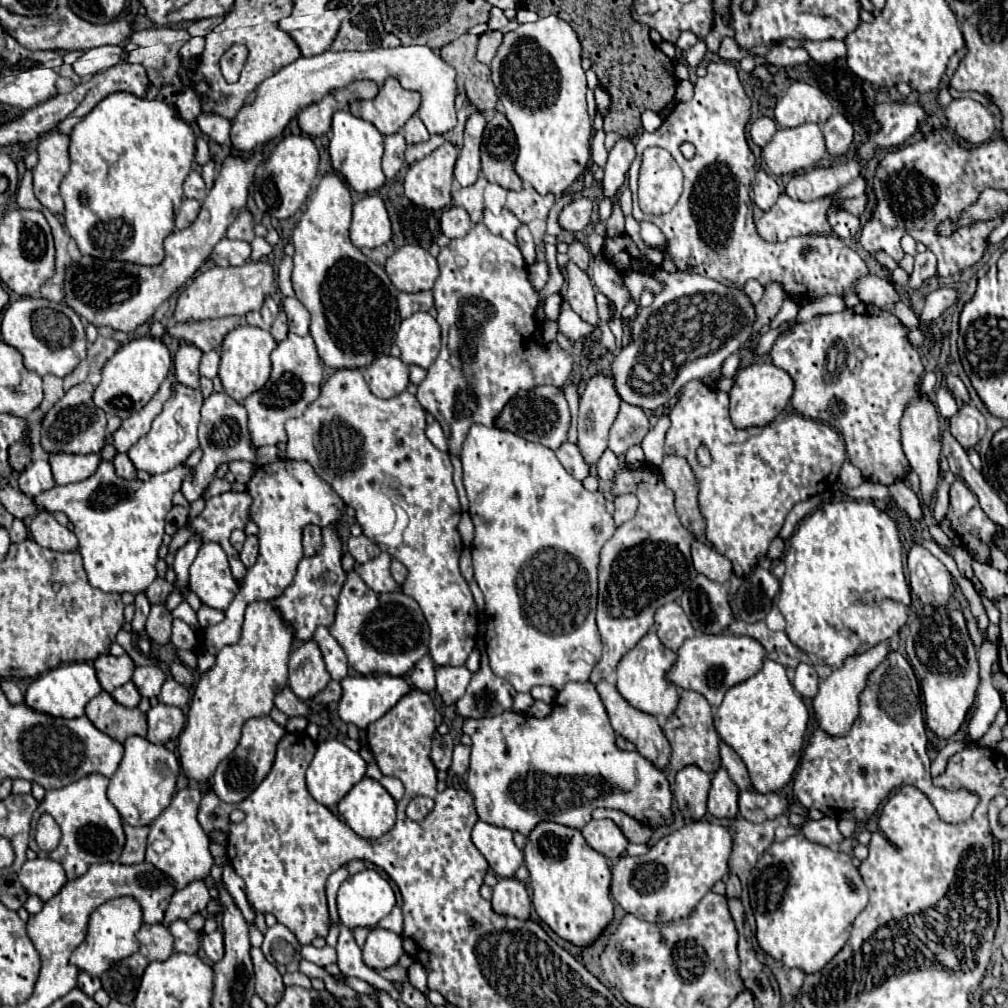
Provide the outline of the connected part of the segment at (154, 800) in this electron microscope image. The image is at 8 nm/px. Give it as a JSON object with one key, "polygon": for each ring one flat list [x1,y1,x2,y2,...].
{"polygon":[[130,736,124,742,124,758,110,778,108,800,120,812,122,820,130,826,150,826,170,804,176,792,176,780,180,774,180,762,174,752,162,744,152,744,146,738]]}

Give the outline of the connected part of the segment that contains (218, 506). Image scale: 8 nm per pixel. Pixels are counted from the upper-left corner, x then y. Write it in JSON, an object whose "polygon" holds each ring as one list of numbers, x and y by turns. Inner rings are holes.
{"polygon":[[224,492,224,494,212,496,212,498,206,500,204,510,196,518,188,520,186,526,182,526,182,528,176,530,176,534,172,536,172,542,168,546,168,552,170,554,176,554,194,534,198,534,202,538,202,542,216,542,216,544,220,544,224,548,224,552,228,554,228,562,230,562,230,568,232,568,232,574,234,574,236,582,242,582,242,578,246,574,246,568,240,562,238,552,230,546,230,540,228,538,230,538,230,532,232,530,244,528,248,524,248,520,250,520,250,494,248,492]]}

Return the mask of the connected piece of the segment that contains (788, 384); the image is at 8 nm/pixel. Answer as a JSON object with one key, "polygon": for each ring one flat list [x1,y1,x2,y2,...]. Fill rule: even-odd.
{"polygon":[[750,364,742,368,734,378,734,388,730,390,730,418,738,428,764,426,772,422,790,402,794,382,788,372,774,364]]}

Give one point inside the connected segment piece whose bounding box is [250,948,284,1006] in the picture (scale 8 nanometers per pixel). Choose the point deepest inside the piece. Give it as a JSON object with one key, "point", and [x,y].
{"point":[269,986]}

